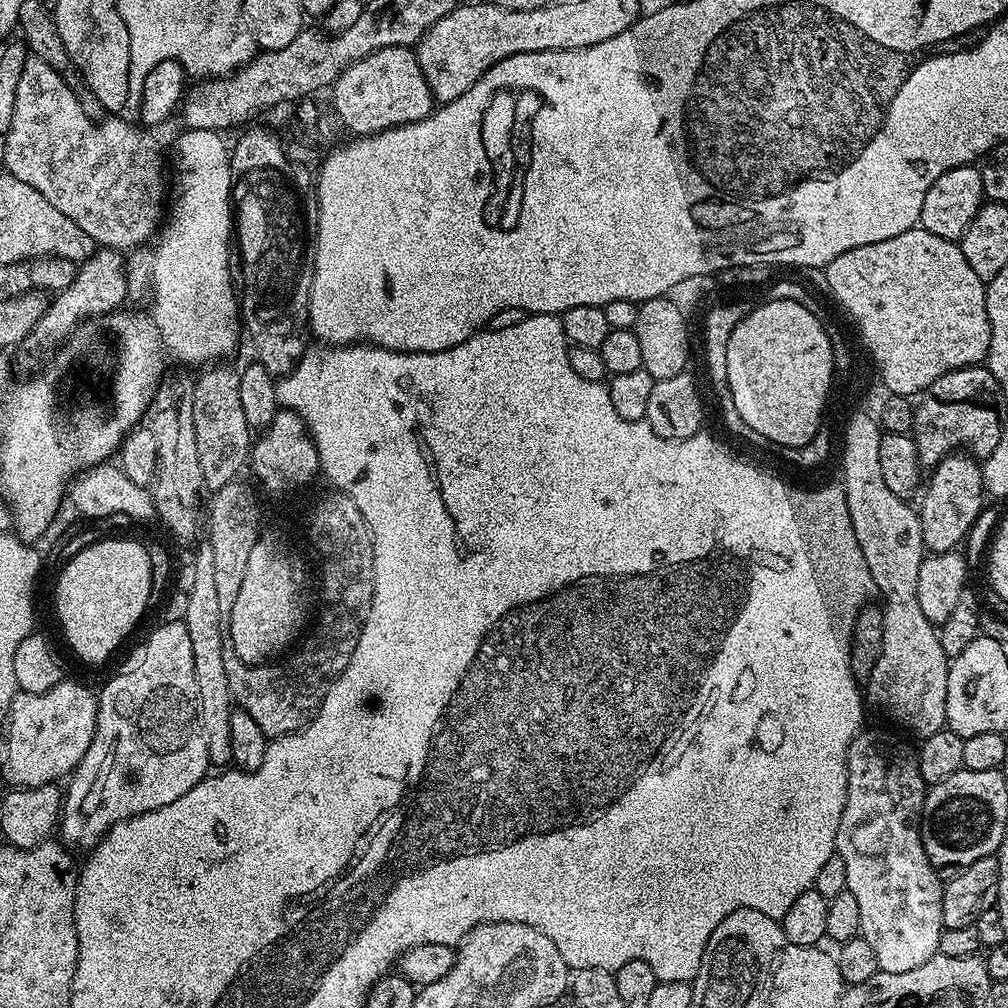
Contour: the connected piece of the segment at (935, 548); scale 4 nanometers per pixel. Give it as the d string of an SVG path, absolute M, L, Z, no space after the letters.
M962 452L952 453L940 460L929 476L922 506L918 508L924 547L931 553L946 553L960 546L959 543L977 520L984 502L982 494L986 478L983 467L971 455Z

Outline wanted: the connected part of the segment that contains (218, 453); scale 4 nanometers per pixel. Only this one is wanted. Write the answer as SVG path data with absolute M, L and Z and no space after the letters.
M220 362L208 366L190 388L190 399L194 410L194 434L198 438L198 463L202 466L204 487L215 490L233 483L240 471L245 471L250 460L254 443L253 429L246 422L242 410L242 397L238 395L240 372L227 368L227 363Z

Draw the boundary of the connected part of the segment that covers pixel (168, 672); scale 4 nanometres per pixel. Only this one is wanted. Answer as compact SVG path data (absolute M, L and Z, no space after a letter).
M183 619L168 620L145 638L141 648L134 649L125 658L120 672L105 682L104 689L99 689L96 729L90 750L86 750L80 765L67 777L66 791L62 796L58 832L64 835L65 845L91 850L118 822L158 810L174 802L174 798L182 798L186 790L198 786L198 782L209 775L206 738L202 738L200 716L196 713L197 698L198 682L194 678L190 634Z

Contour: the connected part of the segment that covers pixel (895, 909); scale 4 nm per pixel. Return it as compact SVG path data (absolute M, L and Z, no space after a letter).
M865 727L852 739L848 751L846 806L842 810L842 822L838 822L835 855L846 862L846 890L854 894L858 911L862 914L860 935L870 942L874 955L878 957L880 971L890 974L914 970L937 955L940 935L945 930L942 922L942 876L930 862L920 833L925 795L926 785L917 753L913 749L911 752L898 737L880 728Z

